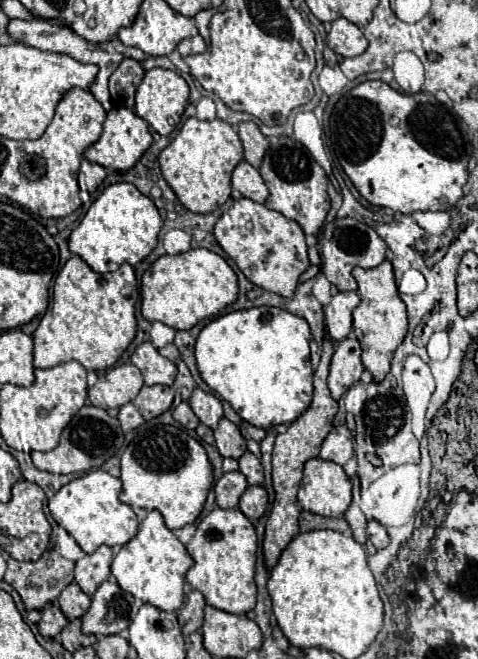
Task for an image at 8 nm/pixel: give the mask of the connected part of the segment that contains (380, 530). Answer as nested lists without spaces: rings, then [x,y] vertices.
[[[370,520],[370,522],[368,522],[368,526],[366,526],[366,532],[368,532],[370,542],[372,542],[376,548],[386,548],[386,546],[388,546],[390,536],[388,536],[386,528],[384,528],[380,522]]]

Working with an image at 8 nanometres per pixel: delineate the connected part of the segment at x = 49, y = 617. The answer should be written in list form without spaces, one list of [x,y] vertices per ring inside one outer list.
[[[54,602],[54,604],[48,604],[46,608],[42,608],[42,618],[38,622],[38,632],[44,636],[44,638],[54,638],[62,632],[62,628],[68,624],[66,616],[62,614],[60,606]]]

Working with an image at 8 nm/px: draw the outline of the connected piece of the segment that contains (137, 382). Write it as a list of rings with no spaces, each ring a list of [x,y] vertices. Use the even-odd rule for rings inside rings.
[[[120,364],[100,374],[98,382],[88,390],[88,400],[104,410],[120,408],[132,402],[142,386],[142,374],[134,364]]]

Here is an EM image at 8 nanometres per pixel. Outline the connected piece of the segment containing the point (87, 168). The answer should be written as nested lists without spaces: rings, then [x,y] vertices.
[[[82,160],[82,168],[80,168],[80,174],[78,174],[78,182],[80,182],[82,190],[92,194],[104,182],[104,178],[106,178],[106,170],[100,164]]]

